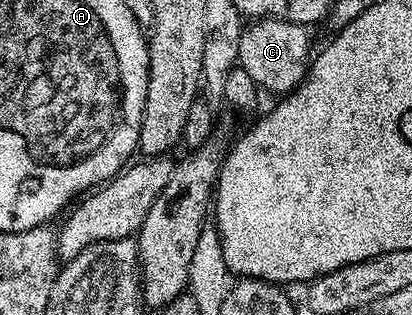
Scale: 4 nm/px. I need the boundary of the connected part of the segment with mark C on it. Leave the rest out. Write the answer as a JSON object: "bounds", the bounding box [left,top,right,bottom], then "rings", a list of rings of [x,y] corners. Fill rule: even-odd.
{"bounds":[237,17,312,97],"rings":[[[267,17],[251,22],[240,37],[237,66],[242,67],[263,92],[271,91],[274,97],[289,95],[300,86],[312,62],[310,35],[306,31],[309,30],[303,24],[283,19]]]}

